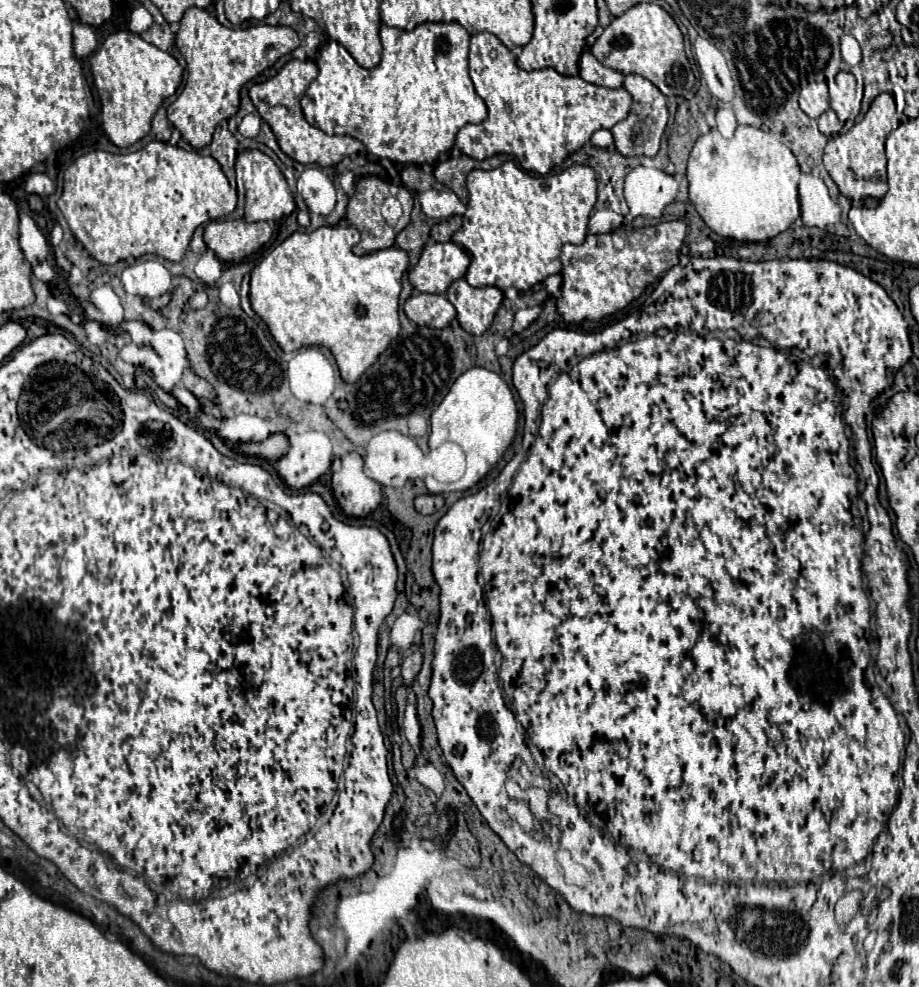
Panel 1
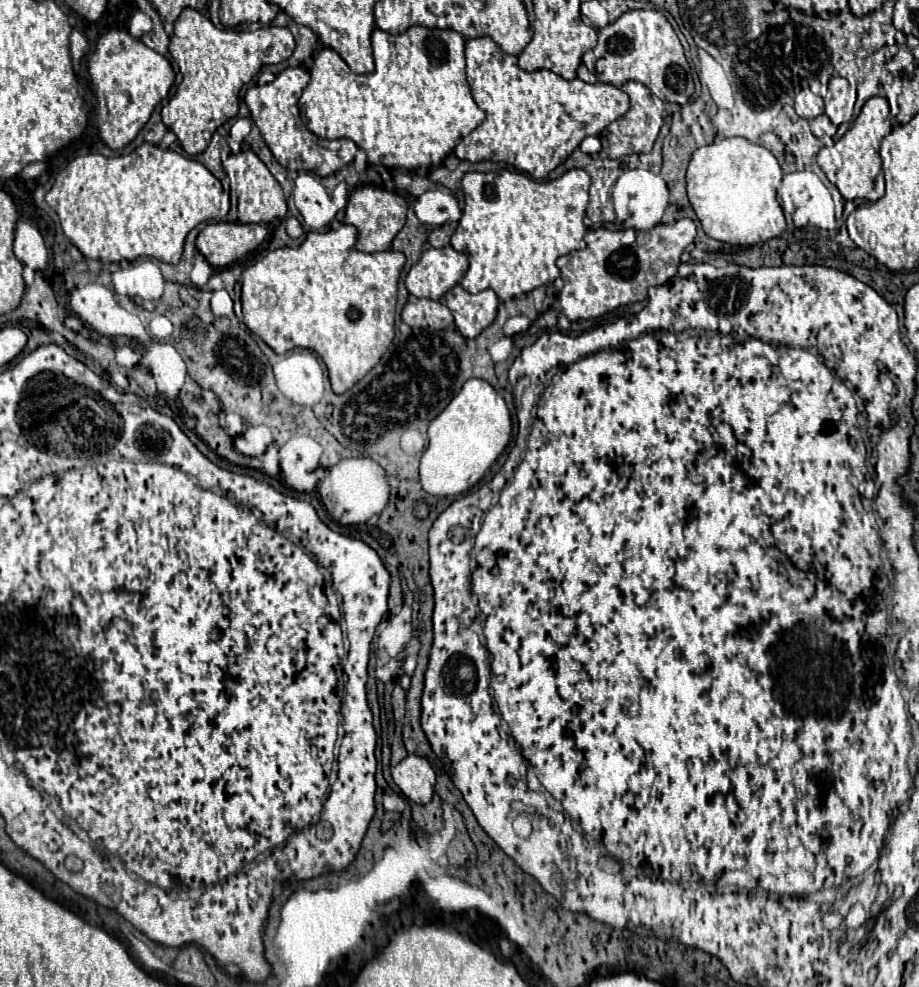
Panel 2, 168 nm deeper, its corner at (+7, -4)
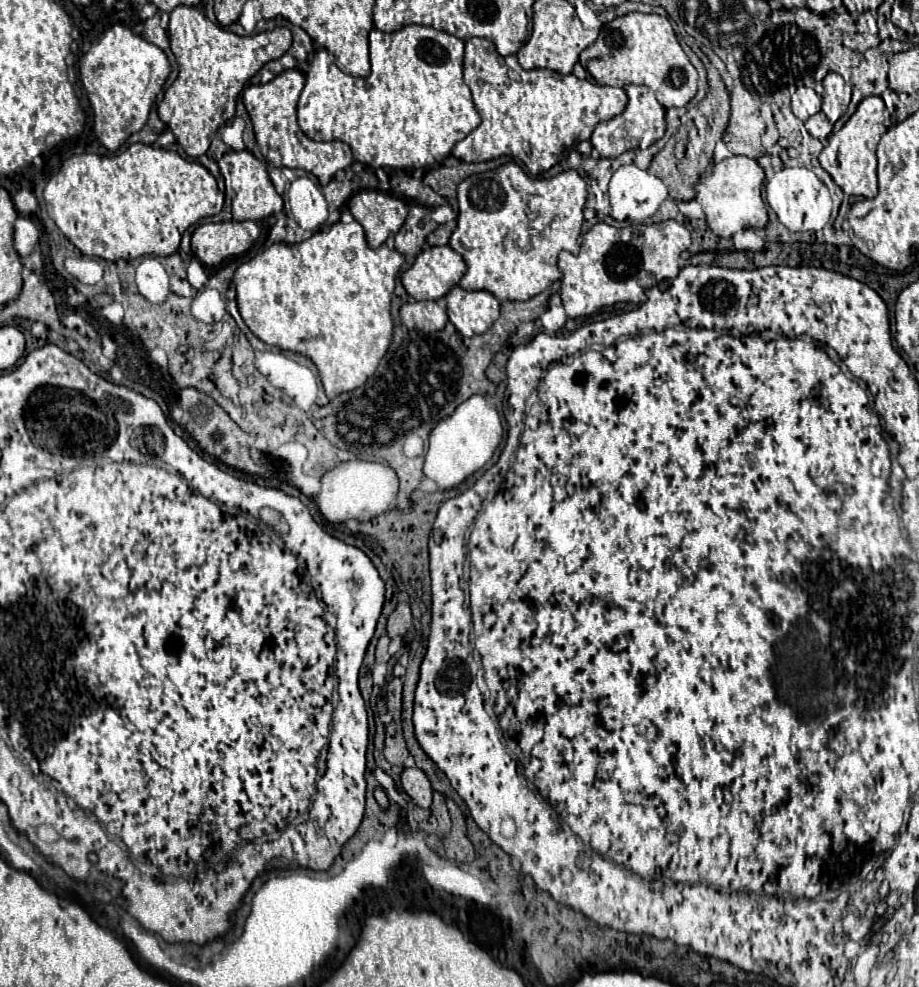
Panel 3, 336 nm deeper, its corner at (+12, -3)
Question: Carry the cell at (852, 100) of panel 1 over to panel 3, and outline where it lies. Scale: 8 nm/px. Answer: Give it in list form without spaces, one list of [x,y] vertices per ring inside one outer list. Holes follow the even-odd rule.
[[[830,72],[822,80],[824,92],[822,92],[822,112],[828,116],[828,120],[834,124],[848,108],[850,104],[850,88],[846,86],[844,78],[836,72]]]

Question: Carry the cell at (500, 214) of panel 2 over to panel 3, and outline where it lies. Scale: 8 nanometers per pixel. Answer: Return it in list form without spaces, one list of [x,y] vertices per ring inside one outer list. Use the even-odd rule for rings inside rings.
[[[508,162],[496,170],[472,174],[458,184],[458,226],[450,236],[448,246],[462,254],[468,270],[460,280],[464,290],[488,290],[500,302],[528,300],[562,278],[556,258],[562,250],[580,252],[578,236],[582,230],[582,210],[586,202],[586,182],[576,170],[560,172],[548,180],[530,178],[516,162]]]

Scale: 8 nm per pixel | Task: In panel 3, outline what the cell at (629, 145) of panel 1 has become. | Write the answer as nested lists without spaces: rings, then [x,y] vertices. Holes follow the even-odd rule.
[[[632,84],[626,88],[626,94],[628,94],[626,110],[622,114],[618,114],[616,118],[598,124],[592,132],[590,142],[600,152],[602,158],[616,158],[622,152],[634,150],[634,148],[650,148],[658,138],[664,136],[664,130],[666,130],[664,108],[656,100],[654,92],[650,92],[646,86],[634,86]]]

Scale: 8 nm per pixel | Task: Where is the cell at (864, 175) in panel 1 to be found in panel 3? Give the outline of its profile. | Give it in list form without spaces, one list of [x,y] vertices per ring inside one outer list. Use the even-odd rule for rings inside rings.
[[[880,96],[864,98],[850,120],[830,136],[828,144],[820,152],[818,160],[820,166],[832,176],[832,180],[844,190],[848,196],[864,196],[874,198],[878,194],[878,180],[876,180],[876,146],[886,132],[884,124],[884,100]]]

